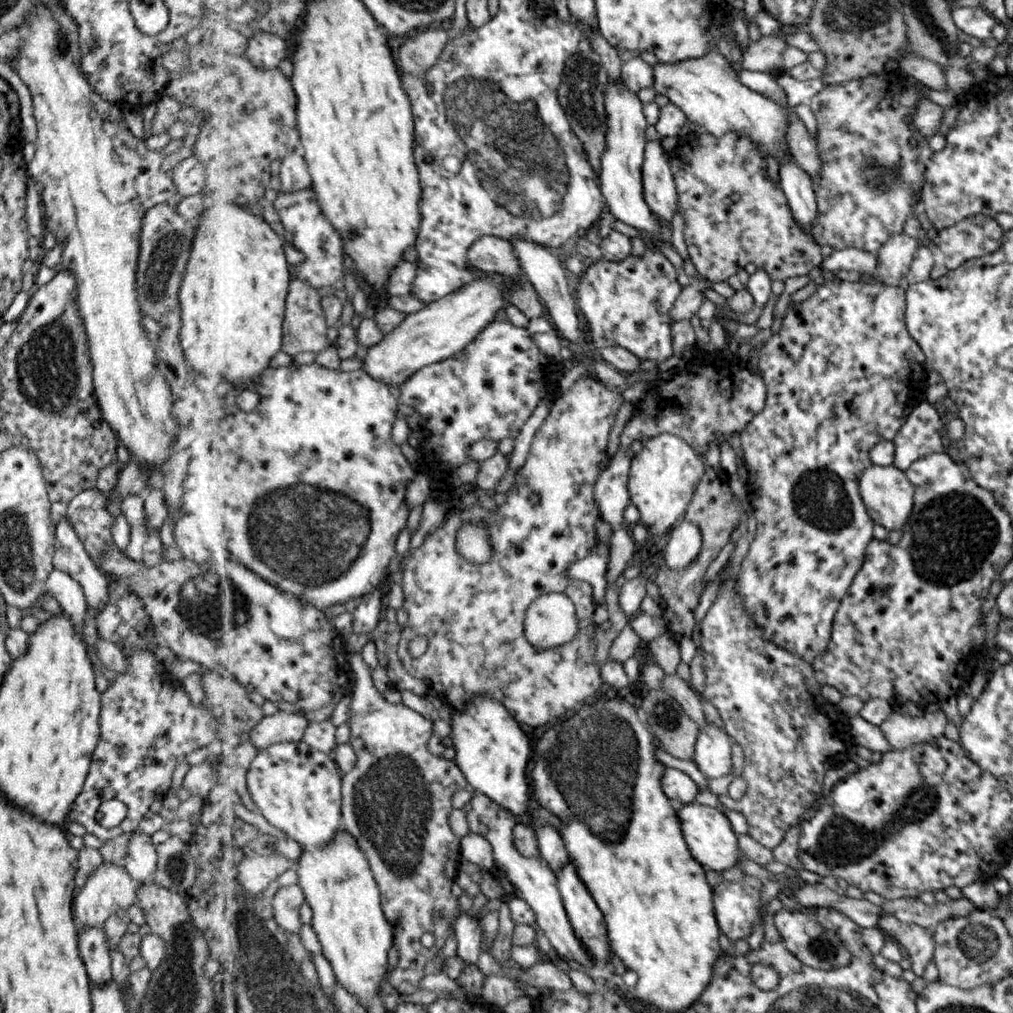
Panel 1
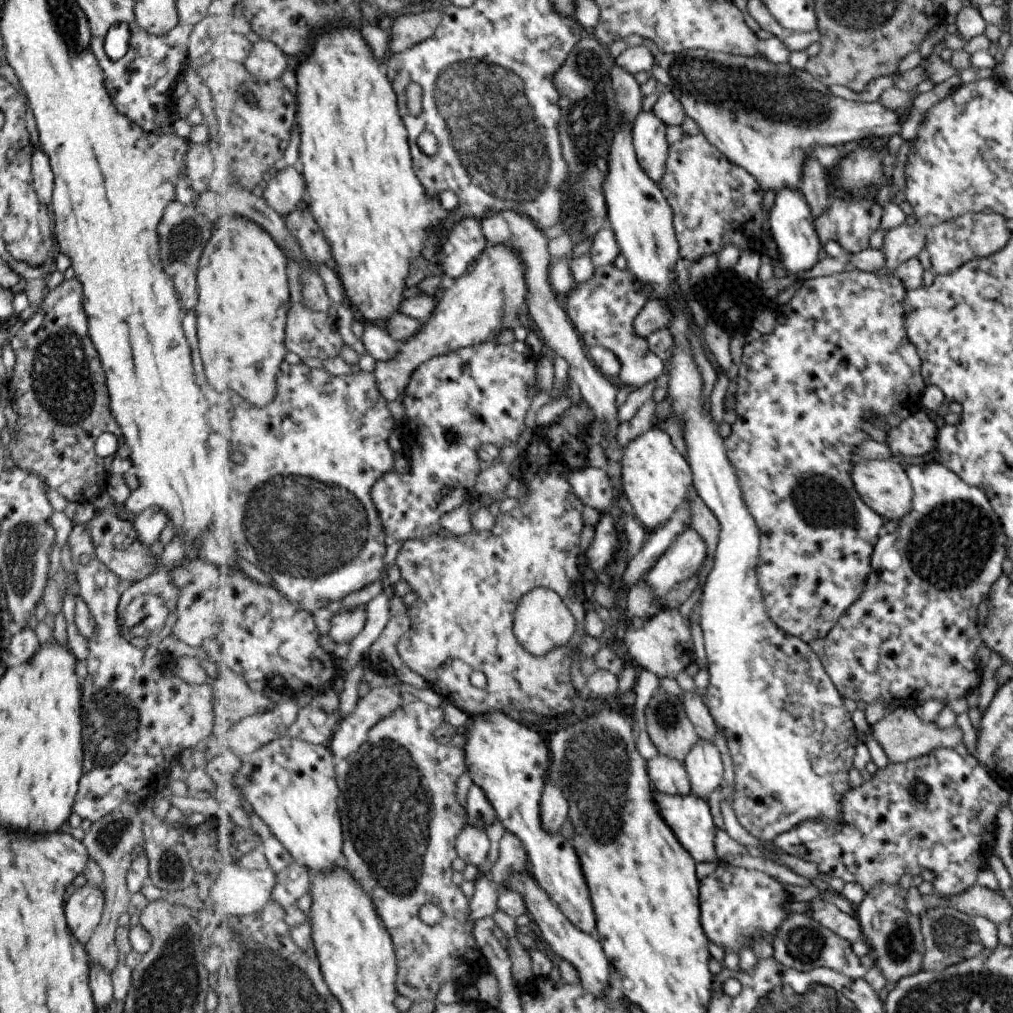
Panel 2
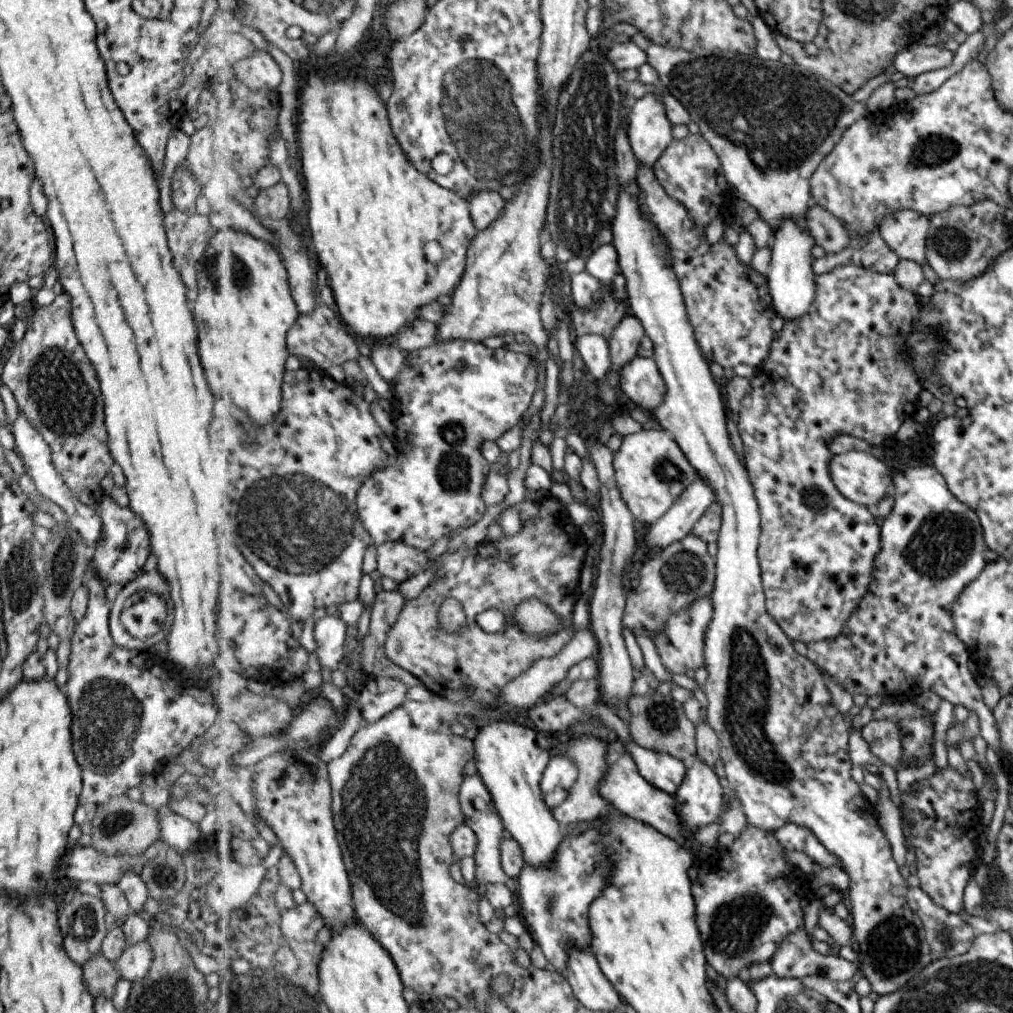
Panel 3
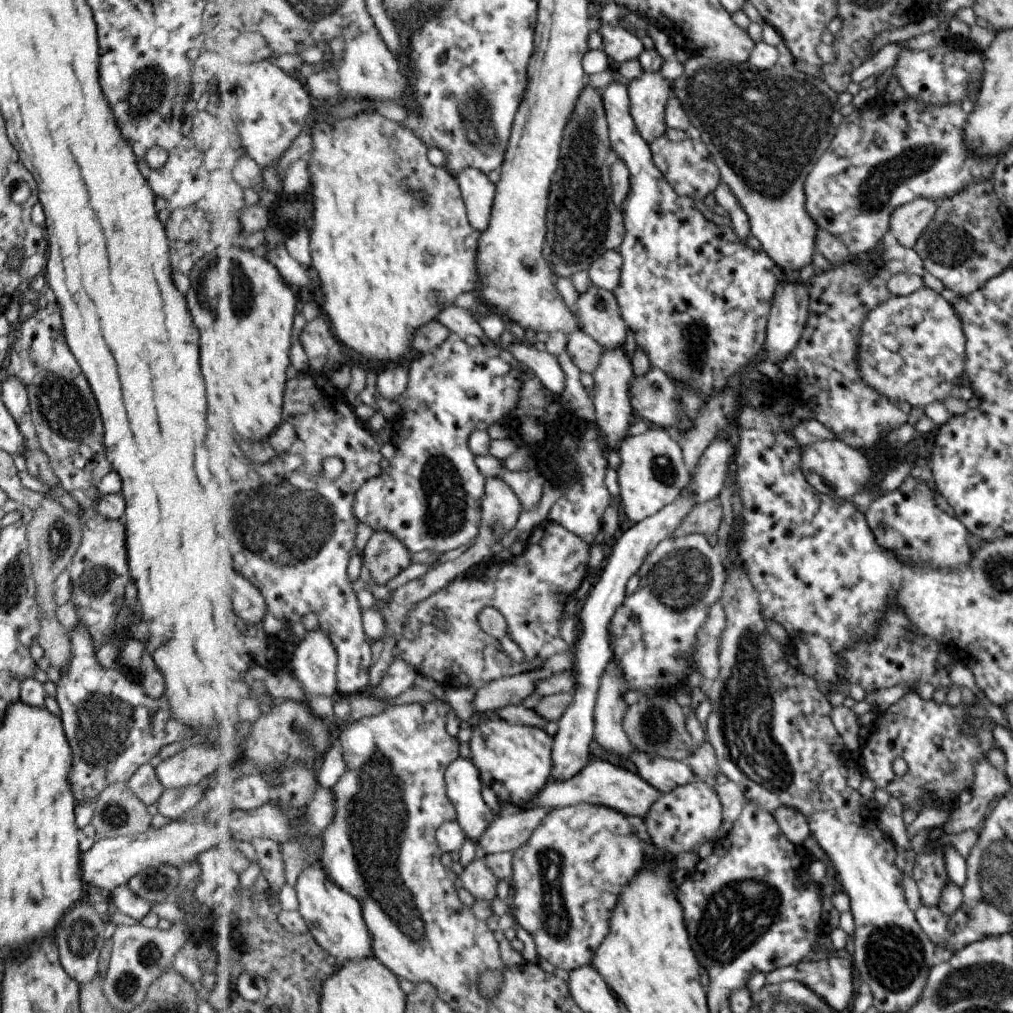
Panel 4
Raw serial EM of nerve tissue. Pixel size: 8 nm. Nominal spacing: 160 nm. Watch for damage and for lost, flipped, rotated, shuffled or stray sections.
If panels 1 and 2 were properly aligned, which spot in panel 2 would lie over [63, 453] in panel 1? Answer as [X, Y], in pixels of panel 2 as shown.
[76, 441]

